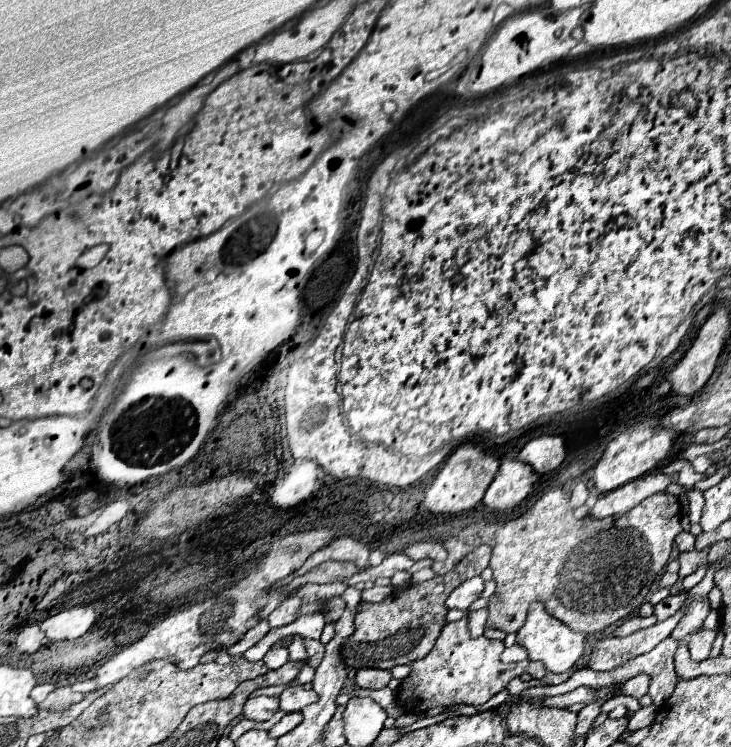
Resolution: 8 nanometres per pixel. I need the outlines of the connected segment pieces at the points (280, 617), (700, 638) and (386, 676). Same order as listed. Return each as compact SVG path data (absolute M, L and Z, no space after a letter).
M287 597L269 617L269 625L271 627L279 627L279 625L287 625L291 621L295 621L297 617L297 611L299 611L299 605L301 605L301 599L299 597Z
M701 629L697 635L693 635L689 645L687 645L691 659L693 661L705 661L709 657L713 641L715 641L715 631L709 631L709 629Z
M359 669L355 683L361 689L383 689L387 687L387 683L391 681L391 671L383 671L383 669Z

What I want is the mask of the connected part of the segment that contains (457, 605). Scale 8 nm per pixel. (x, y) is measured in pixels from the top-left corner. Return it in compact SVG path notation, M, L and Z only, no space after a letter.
M477 575L473 579L463 581L445 601L447 609L467 609L475 599L479 599L483 591L483 579Z

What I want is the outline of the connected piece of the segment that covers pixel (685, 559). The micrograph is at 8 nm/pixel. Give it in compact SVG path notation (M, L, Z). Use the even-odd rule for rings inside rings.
M701 549L701 551L685 551L685 553L679 553L679 563L681 563L681 569L679 569L679 577L687 577L689 573L693 573L697 567L701 565L707 565L707 551L709 549Z

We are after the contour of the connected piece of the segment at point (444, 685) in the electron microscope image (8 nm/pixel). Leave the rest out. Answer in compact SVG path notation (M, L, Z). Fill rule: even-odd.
M459 619L455 623L447 623L439 633L435 647L423 659L415 659L409 667L411 673L401 681L397 691L397 705L401 705L407 713L425 713L433 707L449 707L455 703L465 705L483 705L507 687L507 683L523 673L529 673L535 679L541 679L547 671L541 663L535 661L519 661L519 663L503 663L499 657L503 653L503 641L491 641L487 637L473 639L467 631L467 619Z

